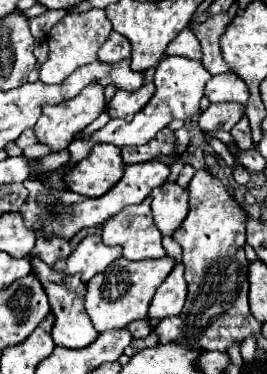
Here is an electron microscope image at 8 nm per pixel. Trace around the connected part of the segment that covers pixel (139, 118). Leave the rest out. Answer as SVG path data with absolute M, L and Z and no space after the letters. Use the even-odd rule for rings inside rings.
M166 56L154 72L154 86L156 92L150 98L150 102L134 116L132 122L124 122L118 118L112 118L102 130L94 132L88 140L74 140L68 150L70 150L70 162L78 162L86 156L86 152L90 152L92 144L96 142L110 142L114 146L138 146L138 144L146 144L148 140L152 140L156 136L156 132L160 132L162 128L166 128L172 120L190 120L194 114L200 112L200 98L204 96L204 86L210 80L210 72L196 60L188 60L182 56Z

